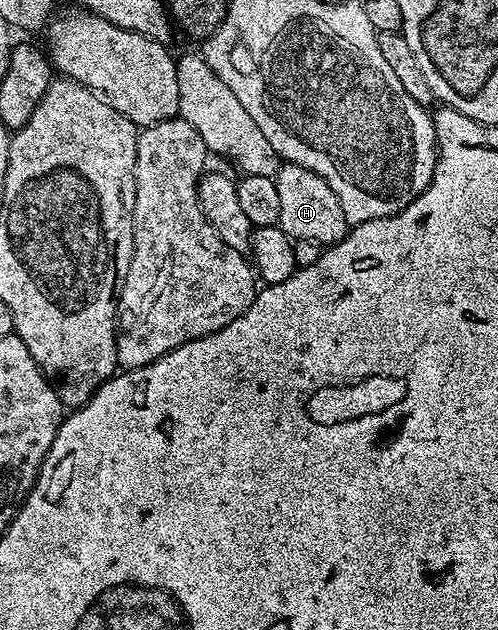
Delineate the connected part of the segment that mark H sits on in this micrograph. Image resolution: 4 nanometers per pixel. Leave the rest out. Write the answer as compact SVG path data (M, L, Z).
M284 163L273 179L277 186L277 198L281 198L278 227L292 241L308 240L311 244L330 246L347 237L349 225L345 210L341 210L341 202L337 194L333 194L329 182L325 182L325 178L300 164Z

